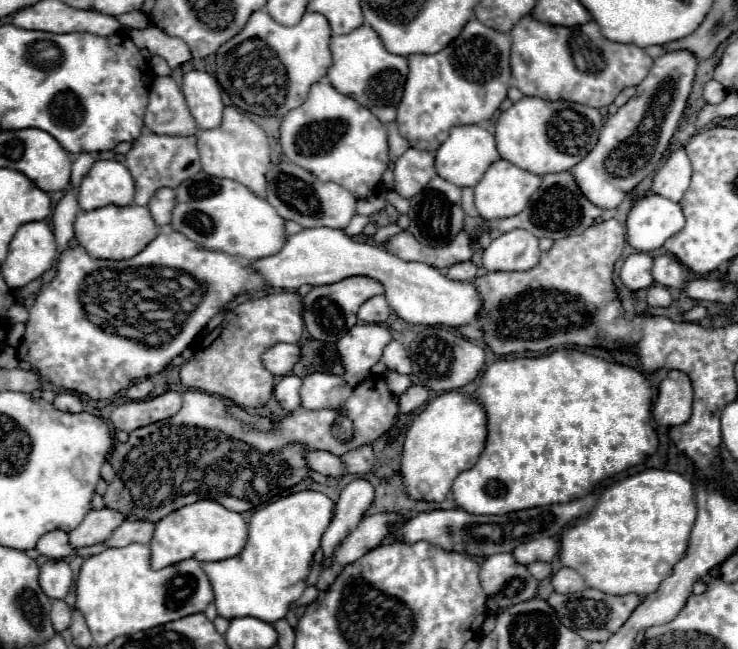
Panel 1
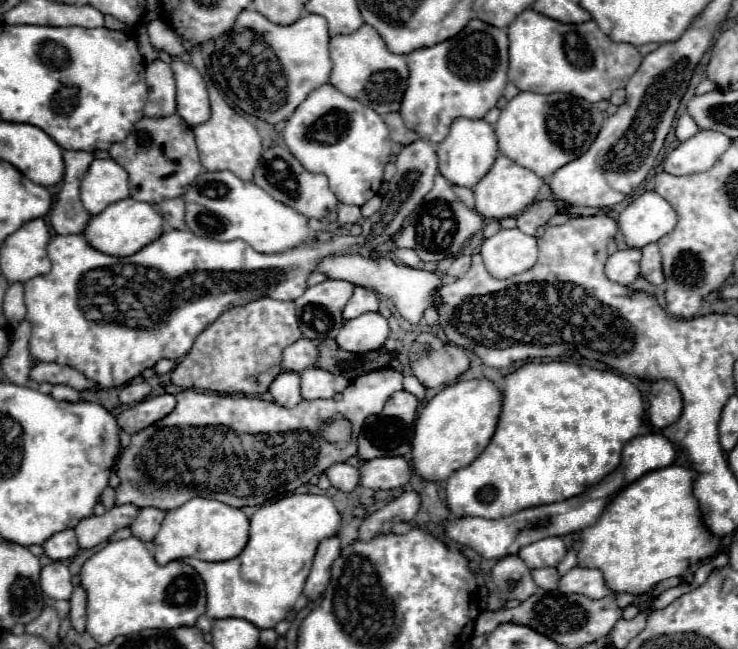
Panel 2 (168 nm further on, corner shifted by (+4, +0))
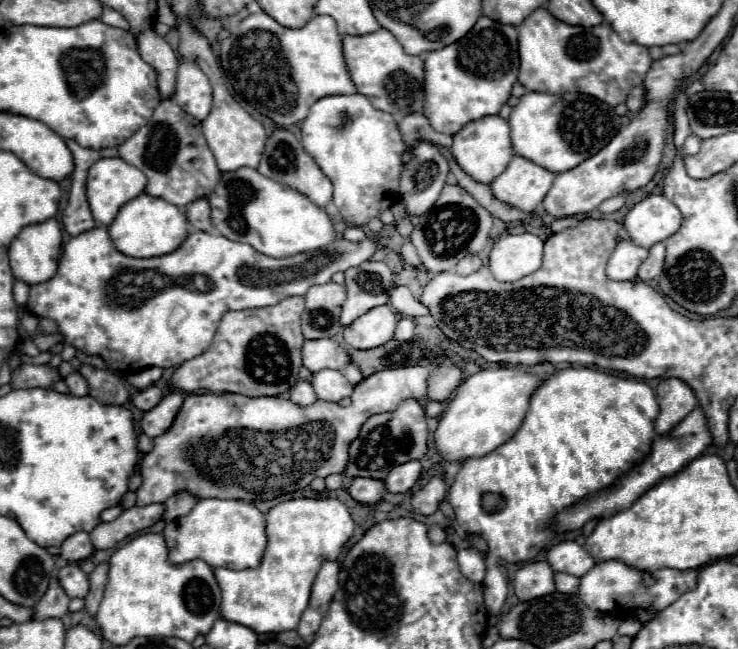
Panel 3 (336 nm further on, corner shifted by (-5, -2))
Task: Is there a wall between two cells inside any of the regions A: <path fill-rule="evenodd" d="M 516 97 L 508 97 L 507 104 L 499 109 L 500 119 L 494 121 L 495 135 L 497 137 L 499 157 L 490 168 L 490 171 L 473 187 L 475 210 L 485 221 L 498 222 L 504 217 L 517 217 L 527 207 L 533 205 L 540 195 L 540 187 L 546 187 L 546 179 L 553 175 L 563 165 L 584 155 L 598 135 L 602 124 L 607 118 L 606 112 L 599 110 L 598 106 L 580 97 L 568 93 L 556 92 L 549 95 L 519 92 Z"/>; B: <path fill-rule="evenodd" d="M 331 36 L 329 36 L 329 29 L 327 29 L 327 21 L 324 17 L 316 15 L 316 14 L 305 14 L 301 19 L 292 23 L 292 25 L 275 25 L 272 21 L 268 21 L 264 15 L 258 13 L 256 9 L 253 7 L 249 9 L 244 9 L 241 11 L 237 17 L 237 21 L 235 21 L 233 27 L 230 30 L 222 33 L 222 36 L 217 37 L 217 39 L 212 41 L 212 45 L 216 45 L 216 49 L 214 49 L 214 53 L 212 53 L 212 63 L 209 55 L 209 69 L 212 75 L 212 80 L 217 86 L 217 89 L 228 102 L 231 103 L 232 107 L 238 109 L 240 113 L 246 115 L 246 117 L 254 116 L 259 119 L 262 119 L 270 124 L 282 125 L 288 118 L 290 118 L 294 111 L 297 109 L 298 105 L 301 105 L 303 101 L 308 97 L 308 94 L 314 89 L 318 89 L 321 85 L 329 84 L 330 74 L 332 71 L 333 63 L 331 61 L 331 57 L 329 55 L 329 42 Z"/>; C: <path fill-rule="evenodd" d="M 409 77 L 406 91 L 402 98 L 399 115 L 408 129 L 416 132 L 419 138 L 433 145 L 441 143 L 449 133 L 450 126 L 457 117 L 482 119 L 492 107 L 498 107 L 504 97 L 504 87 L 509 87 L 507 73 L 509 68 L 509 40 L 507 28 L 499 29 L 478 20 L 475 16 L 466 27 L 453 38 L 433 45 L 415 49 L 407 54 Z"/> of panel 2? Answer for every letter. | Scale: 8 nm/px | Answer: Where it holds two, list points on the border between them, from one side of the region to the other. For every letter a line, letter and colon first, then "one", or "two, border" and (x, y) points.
A: two, border (499, 154), (508, 156), (545, 179)
B: one
C: one

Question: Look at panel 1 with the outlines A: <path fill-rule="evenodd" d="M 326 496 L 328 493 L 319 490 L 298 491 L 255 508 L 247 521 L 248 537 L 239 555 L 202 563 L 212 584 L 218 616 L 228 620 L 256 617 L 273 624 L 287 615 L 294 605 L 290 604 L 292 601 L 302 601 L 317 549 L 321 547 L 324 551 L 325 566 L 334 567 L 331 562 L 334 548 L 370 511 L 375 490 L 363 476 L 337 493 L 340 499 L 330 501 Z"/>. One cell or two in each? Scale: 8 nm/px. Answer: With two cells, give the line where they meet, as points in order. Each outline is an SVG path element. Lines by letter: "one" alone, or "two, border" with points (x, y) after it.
A: two, border (335, 501), (331, 520), (321, 535), (321, 546)

